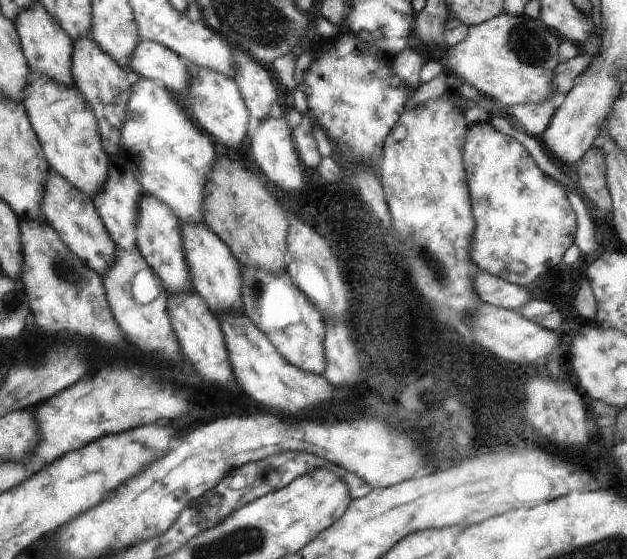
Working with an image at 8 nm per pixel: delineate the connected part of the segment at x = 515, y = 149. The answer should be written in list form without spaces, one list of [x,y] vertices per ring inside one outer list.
[[[489,121],[472,125],[467,131],[463,164],[468,184],[471,212],[476,222],[470,247],[470,255],[479,270],[500,276],[507,282],[524,286],[530,285],[548,269],[562,261],[564,251],[574,243],[576,215],[568,203],[564,187],[548,177],[536,165],[534,157],[515,138],[496,131]]]

